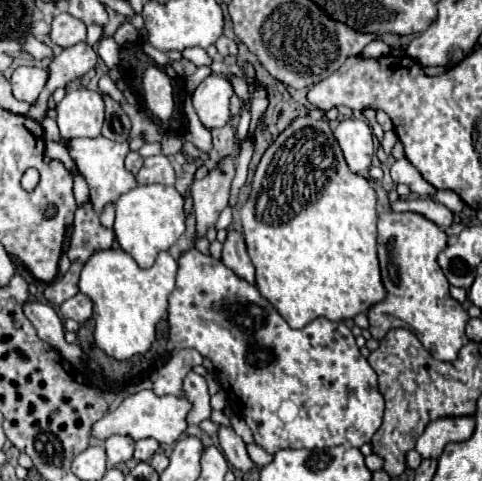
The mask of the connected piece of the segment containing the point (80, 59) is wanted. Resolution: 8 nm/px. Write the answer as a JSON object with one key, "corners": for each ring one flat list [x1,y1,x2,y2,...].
{"corners":[[84,41,74,45,74,47,64,49,60,55,56,55,52,59,50,77,48,77,48,83,46,83,44,91,50,97,54,93,54,89,64,87,68,81,88,73,96,65,96,61,98,61,96,51]]}

